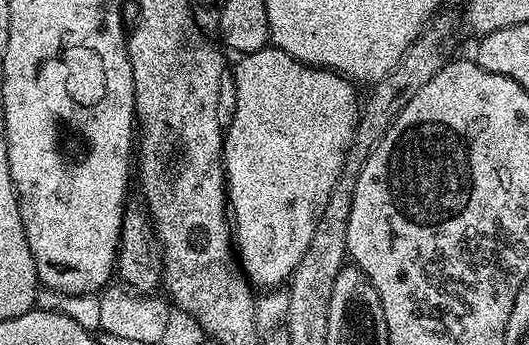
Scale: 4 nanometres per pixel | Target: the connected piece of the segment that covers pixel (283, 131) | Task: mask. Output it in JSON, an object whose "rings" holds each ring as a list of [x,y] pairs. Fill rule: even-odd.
{"rings":[[[272,45],[259,49],[250,55],[242,55],[236,60],[237,68],[231,71],[231,87],[237,90],[237,108],[233,111],[233,120],[228,120],[225,133],[225,193],[227,206],[231,216],[231,227],[236,254],[239,256],[239,266],[245,273],[254,288],[267,287],[266,289],[277,289],[288,284],[293,278],[293,271],[303,261],[303,253],[307,253],[307,245],[311,245],[311,237],[315,233],[315,225],[319,217],[323,217],[323,209],[327,209],[327,197],[331,197],[331,189],[341,176],[341,170],[345,164],[345,155],[353,144],[353,134],[357,128],[357,116],[359,114],[358,88],[354,86],[345,76],[337,74],[336,71],[326,71],[324,67],[308,67],[299,62],[295,57],[283,53],[279,48]]]}

